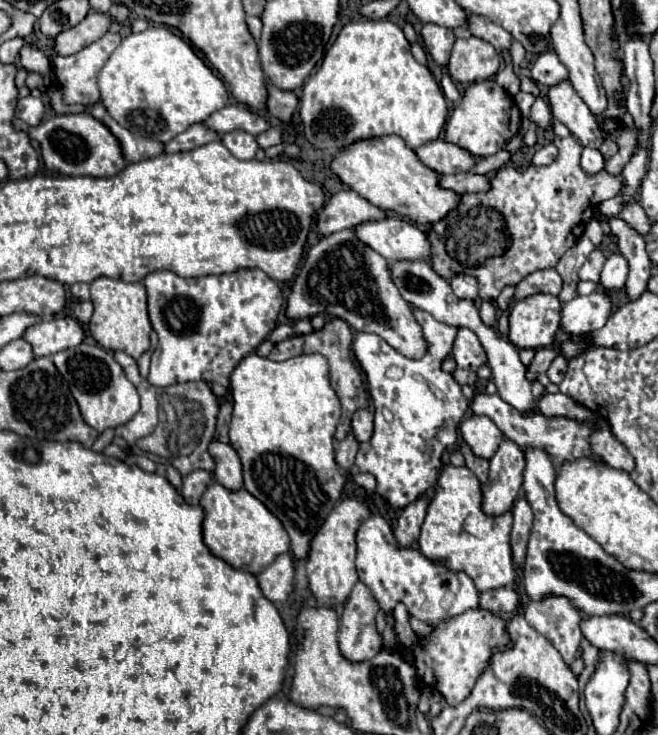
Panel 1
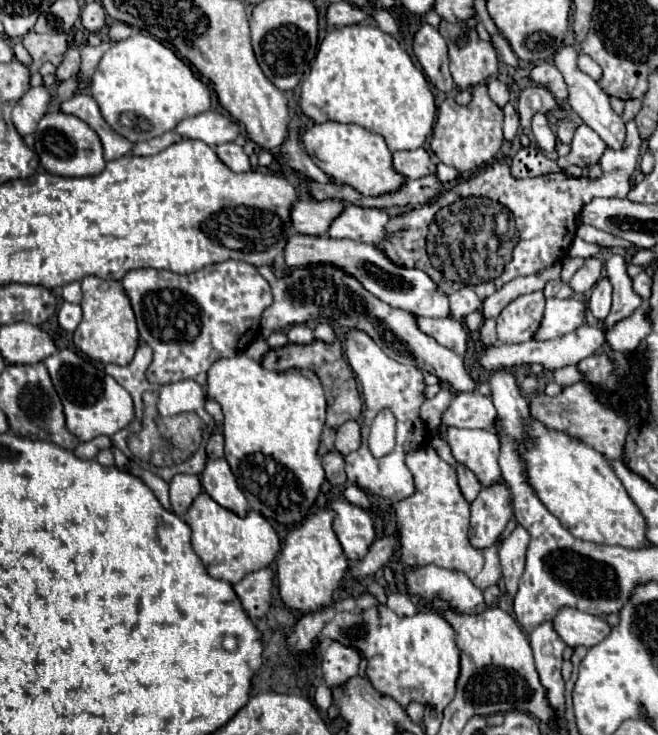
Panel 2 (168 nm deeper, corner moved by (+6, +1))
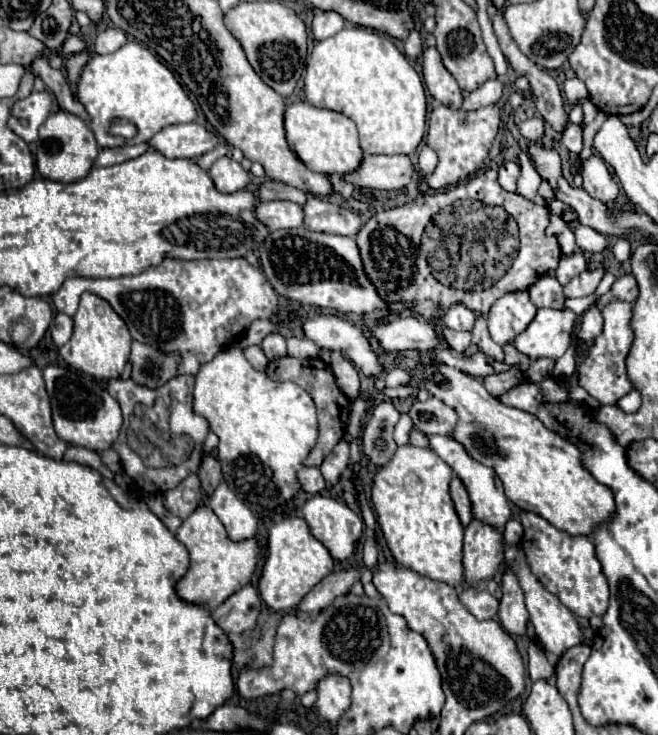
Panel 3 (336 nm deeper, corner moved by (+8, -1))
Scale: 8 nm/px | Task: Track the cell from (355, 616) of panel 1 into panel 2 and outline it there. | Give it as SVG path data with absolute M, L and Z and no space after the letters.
M330 642L322 658L322 676L330 690L340 688L346 680L354 678L360 670L360 654L340 642Z

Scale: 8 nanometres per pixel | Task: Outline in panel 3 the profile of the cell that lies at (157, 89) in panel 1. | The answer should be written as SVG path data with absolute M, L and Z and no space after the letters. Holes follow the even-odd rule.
M126 42L114 54L92 56L82 70L76 96L92 118L90 126L100 148L120 148L148 142L156 132L170 124L196 120L196 106L180 82L148 48L138 42ZM124 120L136 126L136 134L132 138L116 134L116 126L124 124Z

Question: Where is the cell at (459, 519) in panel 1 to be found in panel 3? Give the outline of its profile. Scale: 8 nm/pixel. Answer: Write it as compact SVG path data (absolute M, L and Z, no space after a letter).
M412 444L398 446L388 466L374 476L372 502L394 560L426 578L440 580L456 588L464 582L464 526L450 498L450 480L452 468L434 450L416 448Z

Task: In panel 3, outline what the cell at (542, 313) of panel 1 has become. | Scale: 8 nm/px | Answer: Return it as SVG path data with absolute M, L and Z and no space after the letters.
M528 290L512 292L500 298L496 306L488 312L488 330L496 344L504 346L522 334L532 318L536 316L536 306L532 304Z

